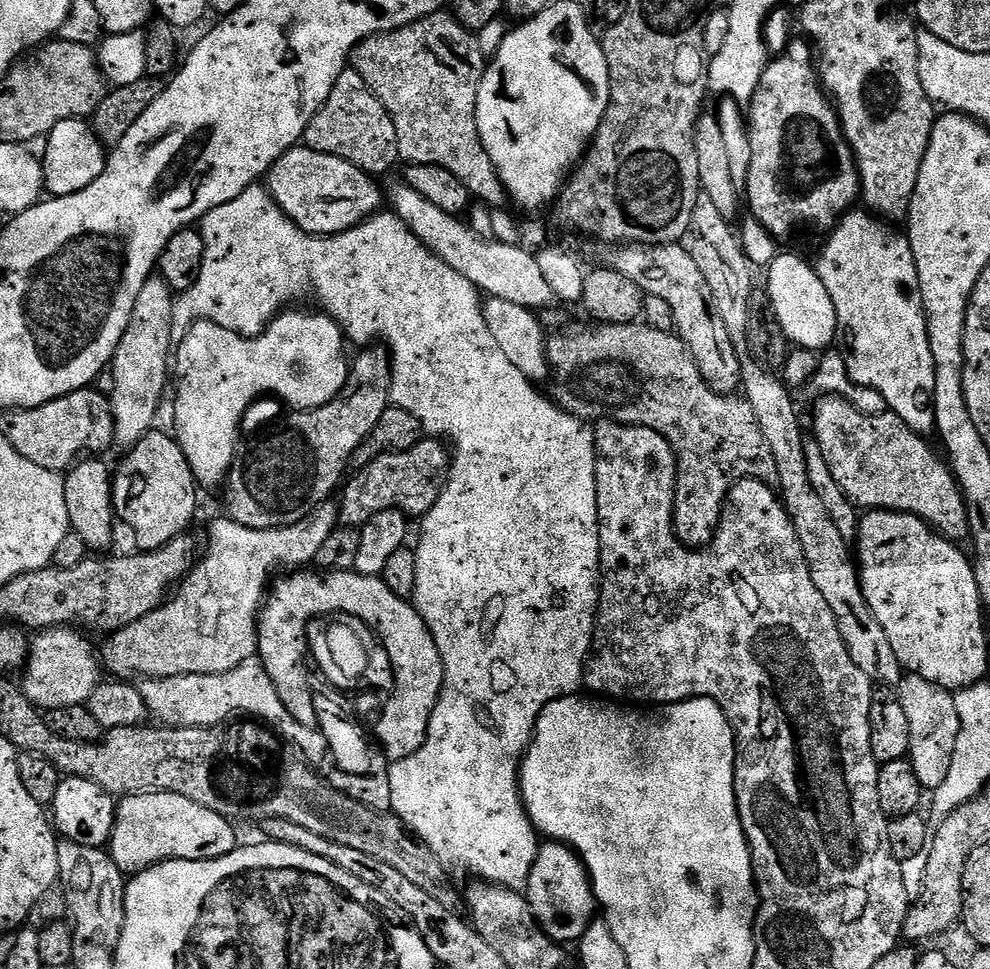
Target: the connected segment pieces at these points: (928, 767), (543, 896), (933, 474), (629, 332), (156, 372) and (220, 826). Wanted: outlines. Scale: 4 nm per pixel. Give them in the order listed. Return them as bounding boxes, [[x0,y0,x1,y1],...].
[[898,674,960,790],[526,842,598,942],[812,394,969,540],[548,322,776,550],[110,274,174,446],[110,792,238,874]]

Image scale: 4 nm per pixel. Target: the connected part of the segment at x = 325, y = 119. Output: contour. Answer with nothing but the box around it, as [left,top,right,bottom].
[303,66,401,178]

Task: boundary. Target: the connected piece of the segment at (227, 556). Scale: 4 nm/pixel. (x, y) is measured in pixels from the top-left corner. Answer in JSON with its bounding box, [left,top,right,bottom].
[102,502,340,682]

